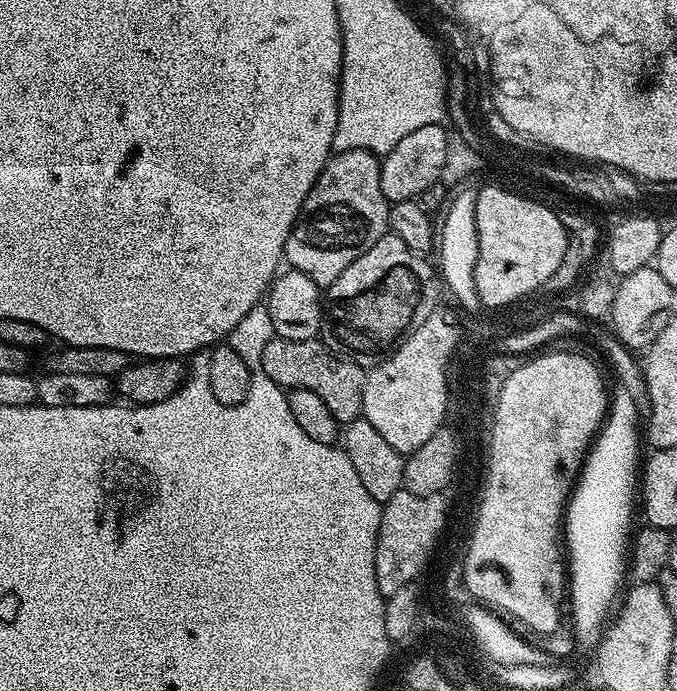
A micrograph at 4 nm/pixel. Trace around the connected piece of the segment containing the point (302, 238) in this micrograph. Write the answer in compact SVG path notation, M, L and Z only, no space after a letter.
M346 150L345 152L336 152L325 164L320 172L316 184L310 190L310 194L304 200L300 208L300 216L296 219L296 224L292 232L288 235L288 241L284 247L284 260L287 261L295 271L306 274L315 284L327 286L354 262L378 238L382 238L389 231L388 210L390 202L382 194L382 182L380 181L380 161L381 157L375 156L372 152L366 150Z

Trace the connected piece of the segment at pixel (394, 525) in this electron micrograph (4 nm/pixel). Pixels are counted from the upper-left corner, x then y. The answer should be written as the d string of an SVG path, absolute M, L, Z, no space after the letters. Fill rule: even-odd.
M403 490L396 492L382 506L380 513L380 529L376 539L376 581L378 590L384 597L393 596L402 586L412 583L409 576L412 576L416 569L421 568L424 558L427 556L428 548L431 548L432 538L440 528L441 503L439 499L431 499L428 496L410 494Z

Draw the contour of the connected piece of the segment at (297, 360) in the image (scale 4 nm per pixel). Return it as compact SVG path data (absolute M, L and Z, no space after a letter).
M273 335L262 350L262 370L266 370L266 378L273 380L280 388L301 388L318 394L318 398L322 398L322 403L341 426L347 426L351 420L361 419L365 369L352 360L336 355L319 339L287 340Z

